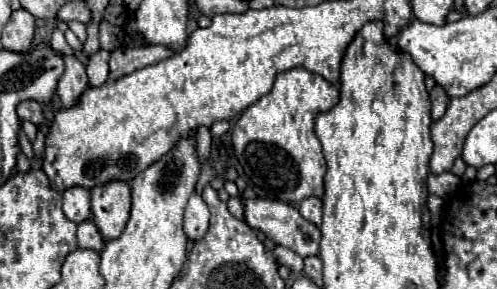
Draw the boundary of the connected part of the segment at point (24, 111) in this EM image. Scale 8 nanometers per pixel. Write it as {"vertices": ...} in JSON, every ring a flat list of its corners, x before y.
{"vertices":[[25,99,17,105,17,115,19,119,29,119,33,121,35,125,43,127,43,131,47,131,47,125,45,125,45,117,43,117,43,111,41,111,41,105,33,99]]}

